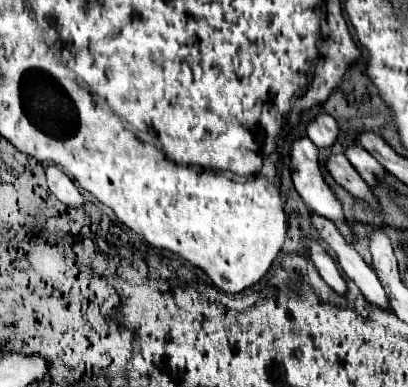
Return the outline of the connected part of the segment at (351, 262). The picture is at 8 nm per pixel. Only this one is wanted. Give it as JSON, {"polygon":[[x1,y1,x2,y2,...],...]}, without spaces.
{"polygon":[[309,209,309,217,311,217,311,223,315,227,315,231,319,233,319,237,327,243,329,251,333,251,341,271,355,281,355,285,363,291,363,295,367,297,367,301,371,301,373,305,381,307,381,309,389,309,389,303,387,303,387,295,381,287,381,283,377,281,377,275,375,271,359,257,359,253,353,249,353,245,349,245,343,235,339,233,339,229,335,227,333,221,327,221,325,217,319,217,313,209]]}

